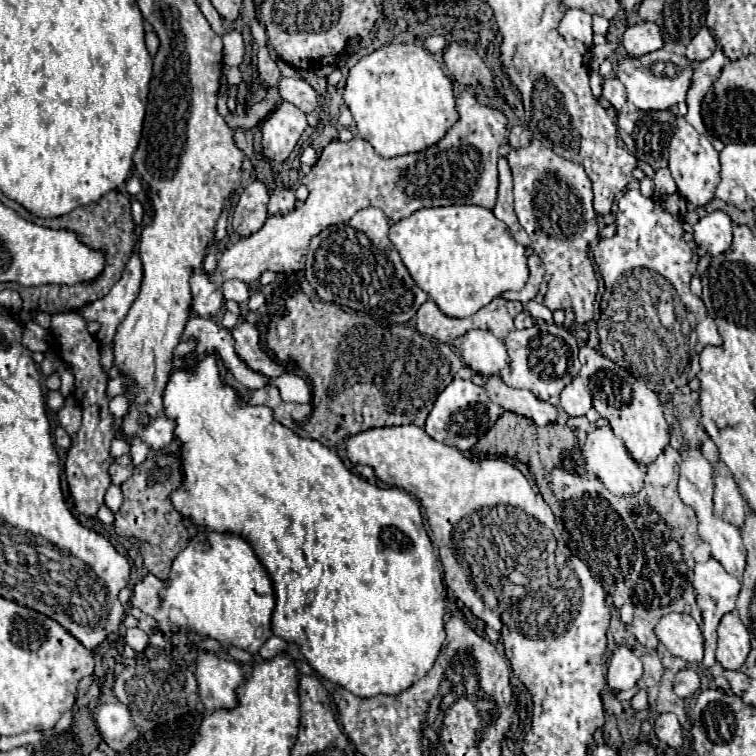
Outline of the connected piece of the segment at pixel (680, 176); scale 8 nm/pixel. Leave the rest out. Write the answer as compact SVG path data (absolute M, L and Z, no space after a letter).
M675 116L675 130L669 140L669 170L683 198L695 206L705 206L715 196L719 184L719 154L705 134L699 134L685 116Z

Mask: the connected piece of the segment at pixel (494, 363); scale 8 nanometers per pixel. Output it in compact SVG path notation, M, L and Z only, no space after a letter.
M469 330L461 342L461 356L465 364L481 376L499 374L509 364L509 354L503 340L489 330Z

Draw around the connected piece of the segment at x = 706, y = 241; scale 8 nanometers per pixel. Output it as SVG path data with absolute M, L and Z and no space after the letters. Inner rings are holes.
M721 210L711 212L693 226L693 238L699 248L707 250L711 256L719 256L731 248L733 220Z

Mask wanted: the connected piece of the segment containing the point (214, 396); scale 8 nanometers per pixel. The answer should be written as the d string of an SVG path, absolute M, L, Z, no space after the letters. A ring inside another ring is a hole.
M213 354L201 358L193 366L193 370L177 370L165 388L163 404L169 418L177 420L175 436L183 442L181 448L181 460L185 468L185 480L177 492L173 492L171 502L173 506L187 518L191 518L195 524L207 526L215 532L233 532L243 536L249 546L255 550L259 562L269 572L269 578L273 582L275 590L275 610L271 618L273 634L281 636L287 642L293 642L301 648L303 656L311 664L311 668L323 676L325 680L353 692L359 698L373 698L377 694L397 696L409 686L413 686L417 680L421 680L433 666L433 662L439 656L439 650L445 640L443 630L443 616L445 616L445 584L439 570L439 560L435 556L433 544L427 536L427 530L423 528L423 516L419 512L417 500L399 488L379 488L369 484L357 474L351 474L341 458L331 452L327 446L323 446L317 440L301 440L297 434L293 434L289 428L281 426L273 420L273 412L265 406L247 406L241 404L237 398L237 392L233 388L227 388L223 380L219 378L217 360Z

